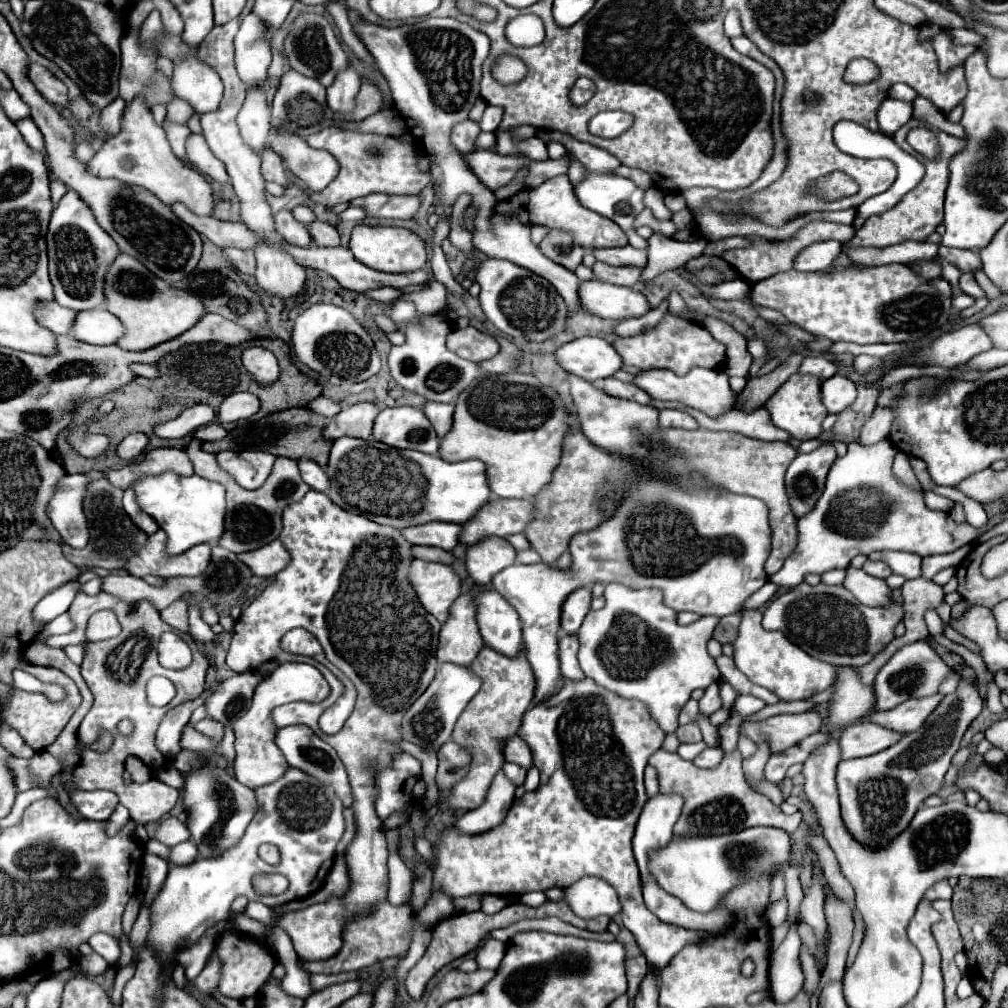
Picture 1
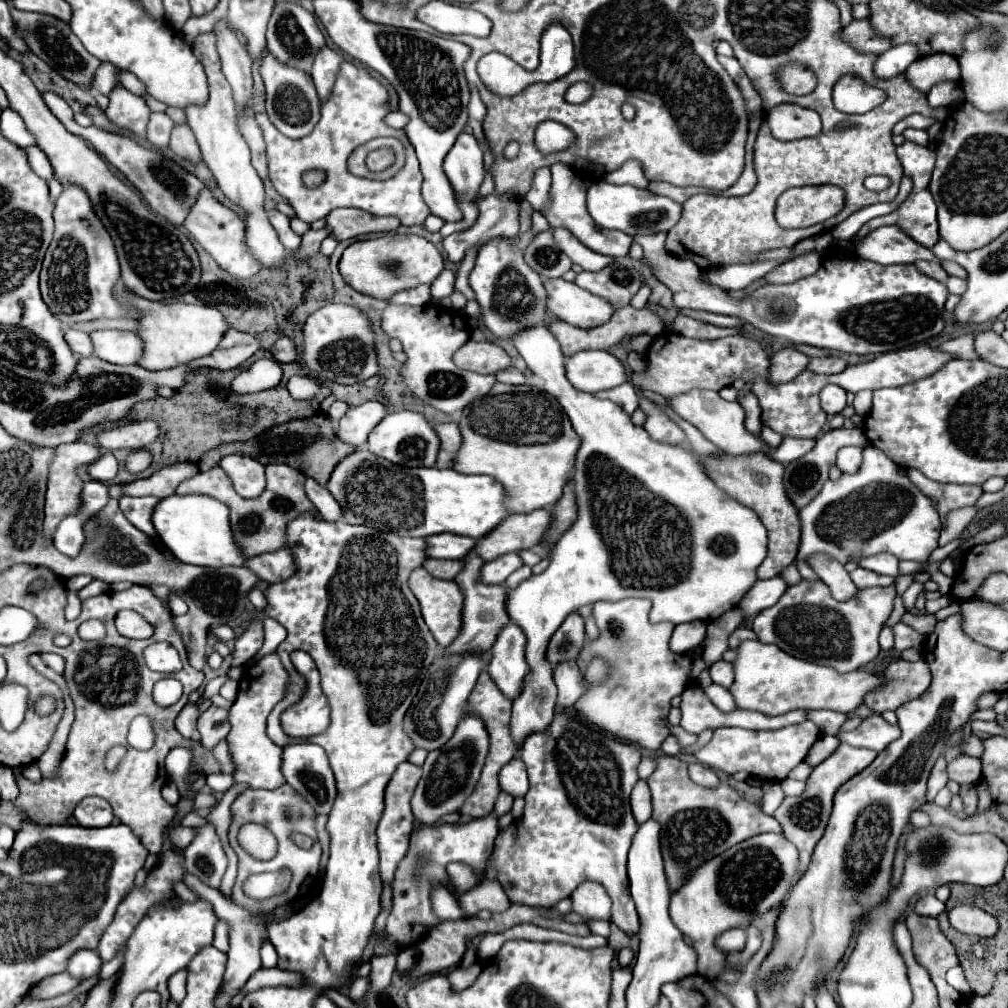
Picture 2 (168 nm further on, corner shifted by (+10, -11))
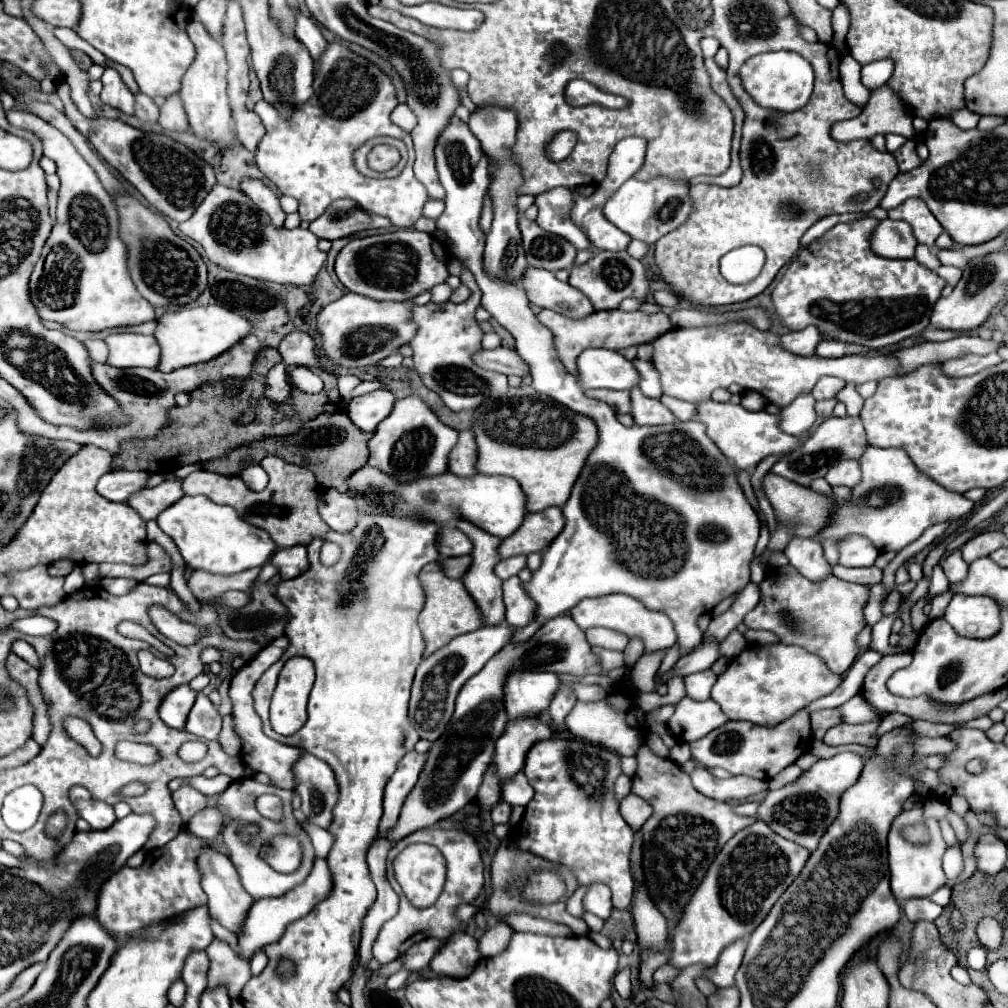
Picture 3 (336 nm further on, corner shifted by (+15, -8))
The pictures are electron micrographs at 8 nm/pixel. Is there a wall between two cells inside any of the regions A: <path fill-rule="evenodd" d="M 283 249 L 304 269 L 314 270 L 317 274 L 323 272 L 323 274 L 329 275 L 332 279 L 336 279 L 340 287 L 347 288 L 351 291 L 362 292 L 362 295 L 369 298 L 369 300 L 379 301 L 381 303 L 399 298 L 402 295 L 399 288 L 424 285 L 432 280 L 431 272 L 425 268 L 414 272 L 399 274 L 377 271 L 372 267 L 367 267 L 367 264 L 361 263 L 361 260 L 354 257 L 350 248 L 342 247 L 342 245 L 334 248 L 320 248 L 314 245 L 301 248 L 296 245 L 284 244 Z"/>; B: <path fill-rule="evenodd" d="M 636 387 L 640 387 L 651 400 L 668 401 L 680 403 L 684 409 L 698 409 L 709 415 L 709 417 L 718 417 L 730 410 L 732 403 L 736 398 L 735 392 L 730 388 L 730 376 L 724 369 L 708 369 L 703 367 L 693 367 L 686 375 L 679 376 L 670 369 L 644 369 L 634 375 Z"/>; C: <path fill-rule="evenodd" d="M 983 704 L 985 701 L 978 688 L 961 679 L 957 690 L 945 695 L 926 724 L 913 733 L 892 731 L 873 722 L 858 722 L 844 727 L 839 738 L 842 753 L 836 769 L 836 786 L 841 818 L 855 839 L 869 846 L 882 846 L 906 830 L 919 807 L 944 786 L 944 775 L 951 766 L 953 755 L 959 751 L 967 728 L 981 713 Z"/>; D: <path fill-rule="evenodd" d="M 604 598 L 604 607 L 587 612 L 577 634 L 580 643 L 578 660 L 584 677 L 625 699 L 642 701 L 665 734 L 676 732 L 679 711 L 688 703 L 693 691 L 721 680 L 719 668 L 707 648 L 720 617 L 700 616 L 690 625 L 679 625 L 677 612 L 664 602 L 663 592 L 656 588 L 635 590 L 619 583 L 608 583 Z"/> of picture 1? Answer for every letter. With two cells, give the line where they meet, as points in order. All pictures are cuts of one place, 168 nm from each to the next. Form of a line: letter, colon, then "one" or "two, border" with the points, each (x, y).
A: two, border (398, 288), (381, 285), (365, 289), (362, 292)
B: one
C: two, border (906, 734), (886, 749), (867, 756), (841, 760)
D: one

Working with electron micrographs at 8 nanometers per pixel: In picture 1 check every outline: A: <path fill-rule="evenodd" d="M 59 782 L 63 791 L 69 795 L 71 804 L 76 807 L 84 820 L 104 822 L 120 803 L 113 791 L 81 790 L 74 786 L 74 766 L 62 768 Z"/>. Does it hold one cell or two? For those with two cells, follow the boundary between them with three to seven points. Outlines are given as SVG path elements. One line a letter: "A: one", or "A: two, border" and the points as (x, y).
A: one

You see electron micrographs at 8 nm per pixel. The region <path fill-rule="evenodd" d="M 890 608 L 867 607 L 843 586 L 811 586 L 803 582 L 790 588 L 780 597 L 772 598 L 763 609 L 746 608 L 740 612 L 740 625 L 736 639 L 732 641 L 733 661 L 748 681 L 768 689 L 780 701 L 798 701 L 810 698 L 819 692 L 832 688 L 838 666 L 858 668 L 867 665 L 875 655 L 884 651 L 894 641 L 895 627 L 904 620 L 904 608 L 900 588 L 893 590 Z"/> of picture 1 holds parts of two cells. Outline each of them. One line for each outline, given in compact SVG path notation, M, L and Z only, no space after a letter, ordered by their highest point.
M803 582L790 588L780 597L772 598L762 609L762 626L768 631L783 632L785 637L811 658L830 663L835 668L867 665L875 655L884 651L894 641L895 627L904 620L904 608L900 588L893 590L890 608L867 607L843 586L811 586Z
M746 608L740 612L740 625L736 639L732 641L733 661L748 681L768 689L780 701L798 701L810 698L819 692L832 688L836 668L820 659L811 658L796 647L780 631L768 631L762 626L763 612L760 608Z

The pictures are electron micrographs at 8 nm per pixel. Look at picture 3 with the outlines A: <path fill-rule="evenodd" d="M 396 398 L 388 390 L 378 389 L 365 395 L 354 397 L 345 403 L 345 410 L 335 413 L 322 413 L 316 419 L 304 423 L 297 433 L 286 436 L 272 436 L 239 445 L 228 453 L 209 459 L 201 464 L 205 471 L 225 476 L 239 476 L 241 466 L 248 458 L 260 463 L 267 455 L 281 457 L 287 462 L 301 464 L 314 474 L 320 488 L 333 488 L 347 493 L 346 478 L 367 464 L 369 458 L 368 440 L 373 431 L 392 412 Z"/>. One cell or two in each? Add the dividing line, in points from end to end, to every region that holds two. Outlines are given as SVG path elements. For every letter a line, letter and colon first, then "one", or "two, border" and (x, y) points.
A: two, border (345, 409), (347, 416), (362, 431), (372, 432)

